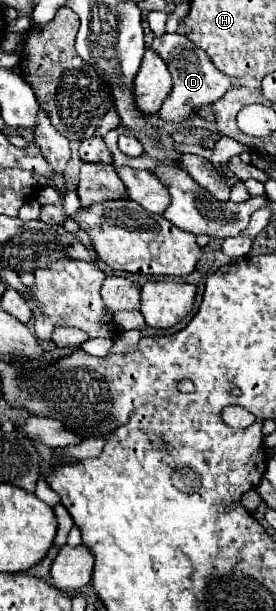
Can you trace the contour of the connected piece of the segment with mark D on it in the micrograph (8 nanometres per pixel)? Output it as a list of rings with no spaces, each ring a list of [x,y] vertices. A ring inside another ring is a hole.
[[[163,34],[159,38],[153,40],[151,46],[167,64],[171,76],[173,76],[173,90],[167,96],[167,100],[163,102],[161,110],[159,110],[159,118],[161,120],[169,120],[169,122],[183,122],[189,118],[189,114],[201,106],[213,104],[215,100],[219,100],[229,88],[233,88],[235,80],[229,78],[227,74],[219,72],[209,56],[205,54],[205,50],[197,48],[185,34]]]

